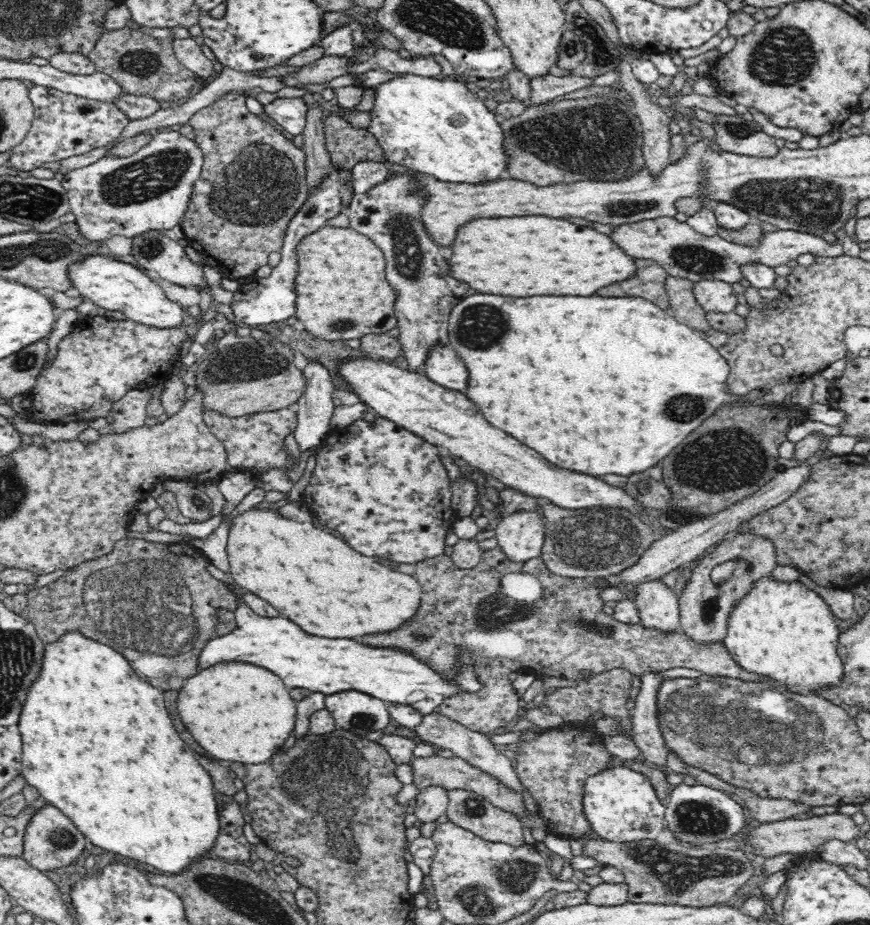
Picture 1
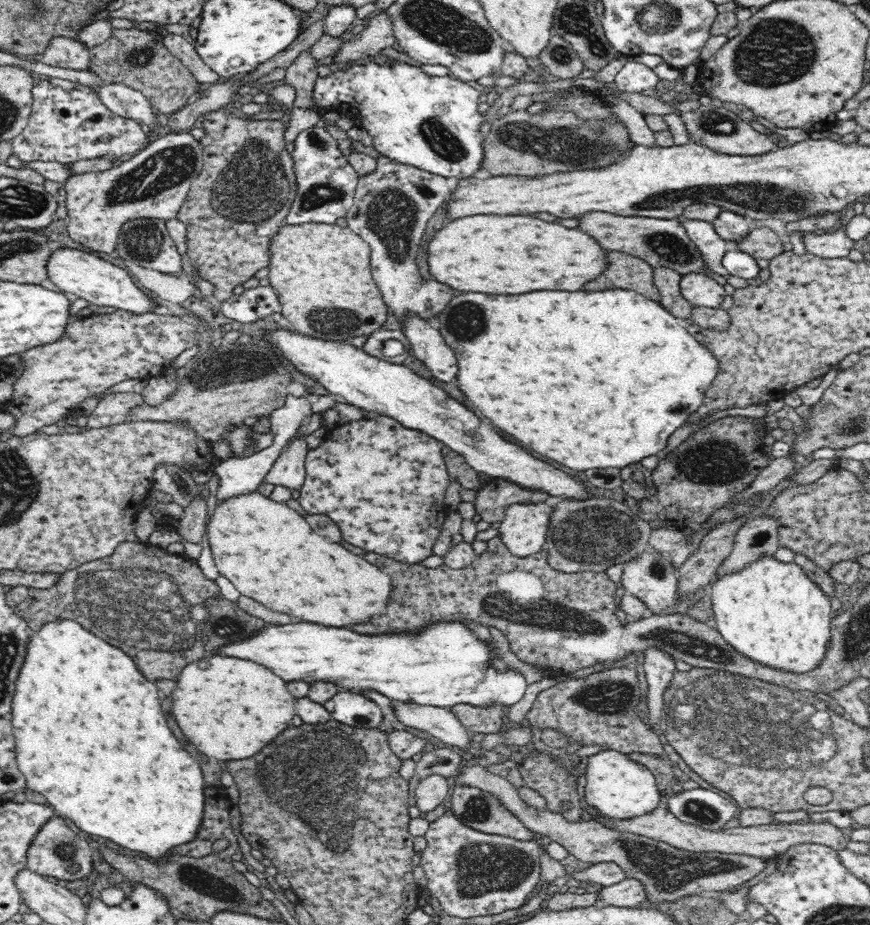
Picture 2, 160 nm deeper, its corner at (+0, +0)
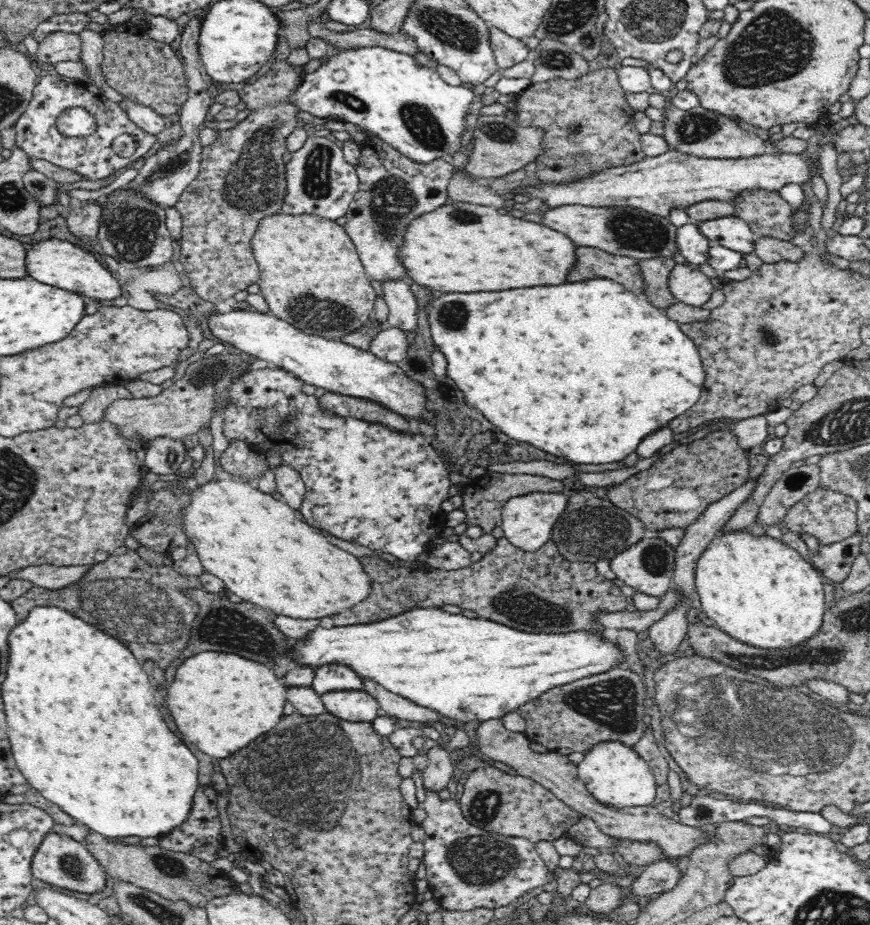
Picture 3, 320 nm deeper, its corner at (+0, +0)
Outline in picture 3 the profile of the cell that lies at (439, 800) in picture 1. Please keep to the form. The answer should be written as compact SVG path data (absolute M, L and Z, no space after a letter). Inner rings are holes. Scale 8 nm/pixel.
M438 743L432 746L427 753L427 767L423 770L423 785L427 790L439 792L448 786L454 774L454 765L450 756L451 750L445 749Z

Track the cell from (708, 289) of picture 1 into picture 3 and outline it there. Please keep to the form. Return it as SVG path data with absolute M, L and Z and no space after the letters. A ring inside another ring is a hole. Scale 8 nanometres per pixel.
M675 263L668 274L668 288L677 302L700 307L710 300L714 290L708 278L693 265Z

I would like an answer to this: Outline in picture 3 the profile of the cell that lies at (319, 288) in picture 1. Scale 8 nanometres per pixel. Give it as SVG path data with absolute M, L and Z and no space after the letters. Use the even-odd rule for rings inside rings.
M284 212L268 214L268 216L259 220L258 226L254 230L254 236L250 238L250 246L252 247L252 254L258 263L258 267L260 267L260 280L258 282L260 294L262 294L266 304L268 304L268 312L272 315L285 320L288 324L295 326L301 331L305 331L306 334L317 335L330 340L340 339L342 336L345 336L344 334L348 334L349 331L360 328L368 318L373 316L376 292L372 289L370 280L366 278L365 268L359 259L352 239L350 239L344 227L338 225L336 221L324 218L323 216L316 216L315 214L286 214Z

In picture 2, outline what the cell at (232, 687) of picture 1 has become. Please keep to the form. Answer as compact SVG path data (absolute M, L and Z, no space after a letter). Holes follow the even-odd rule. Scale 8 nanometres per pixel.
M210 656L188 664L172 692L172 714L188 740L210 758L242 760L260 752L294 716L295 698L272 670L242 658Z

